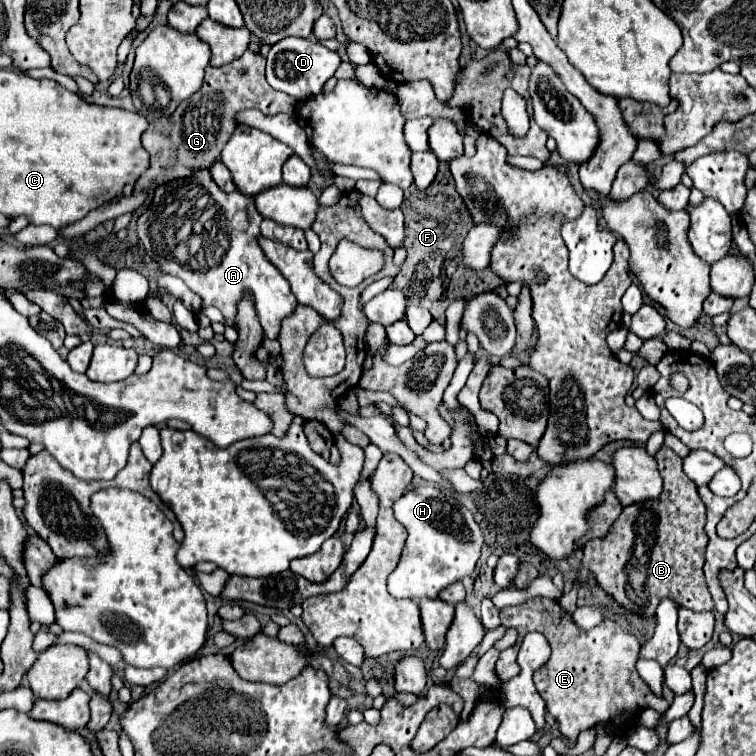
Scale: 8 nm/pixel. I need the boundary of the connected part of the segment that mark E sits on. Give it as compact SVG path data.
M544 597L500 609L500 621L504 627L518 629L520 635L516 645L504 649L496 661L496 671L502 681L520 673L516 655L528 631L540 631L548 639L552 655L540 669L534 671L534 683L540 697L546 701L548 713L556 717L560 731L568 741L576 741L580 729L590 729L600 721L610 723L622 709L640 711L644 707L652 707L660 713L668 709L668 703L658 699L636 673L634 663L638 659L638 639L622 625L606 619L590 631L576 631L572 617L560 609L558 601Z

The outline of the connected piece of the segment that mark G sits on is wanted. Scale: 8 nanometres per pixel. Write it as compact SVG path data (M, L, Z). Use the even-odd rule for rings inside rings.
M246 51L242 57L238 57L236 61L224 67L208 67L202 87L192 97L182 101L172 115L154 119L150 127L146 129L142 137L142 145L150 153L150 167L134 185L134 193L130 197L118 197L116 201L110 201L108 205L102 205L100 209L94 209L82 221L76 221L74 225L66 225L58 229L58 235L64 239L86 235L94 231L100 223L138 209L156 187L176 179L192 177L196 171L210 169L220 159L222 149L226 147L234 129L238 127L236 113L244 109L258 109L264 115L294 111L296 99L272 89L266 83L264 69L266 69L266 57L262 57L260 53L250 53L250 51Z

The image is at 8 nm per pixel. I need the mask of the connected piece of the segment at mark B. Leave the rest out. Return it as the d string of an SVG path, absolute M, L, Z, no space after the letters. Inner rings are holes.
M662 445L662 449L656 453L656 461L658 461L658 471L664 479L664 491L660 495L660 501L644 501L644 503L624 507L624 511L620 513L620 517L616 519L616 523L612 525L610 533L604 539L596 537L596 539L590 539L584 545L582 567L588 569L594 575L596 583L616 603L620 603L624 609L628 609L630 613L634 613L642 619L652 619L654 613L656 613L656 607L666 597L672 599L676 605L686 607L690 611L712 611L714 601L712 601L712 595L708 591L704 571L702 571L704 549L706 549L706 543L708 543L708 537L704 533L704 523L706 523L704 503L698 497L696 485L682 471L682 459L672 449ZM632 553L634 553L634 591L632 591L634 595L628 595L628 591L626 591L626 585L628 585L626 565L628 565Z

